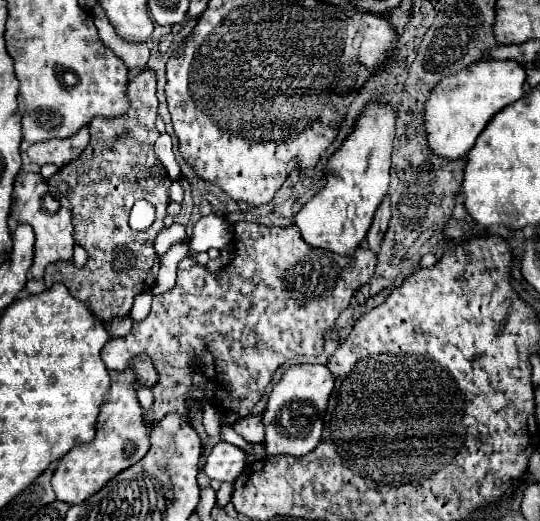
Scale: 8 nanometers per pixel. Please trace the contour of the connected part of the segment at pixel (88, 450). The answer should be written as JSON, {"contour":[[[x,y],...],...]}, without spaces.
{"contour":[[[109,370],[109,378],[111,386],[107,396],[103,396],[103,408],[99,412],[99,420],[95,422],[95,438],[89,444],[75,446],[71,452],[67,452],[59,460],[59,466],[51,478],[57,498],[65,500],[67,504],[81,504],[121,470],[141,460],[149,450],[149,432],[133,384],[135,374],[131,370]]]}

